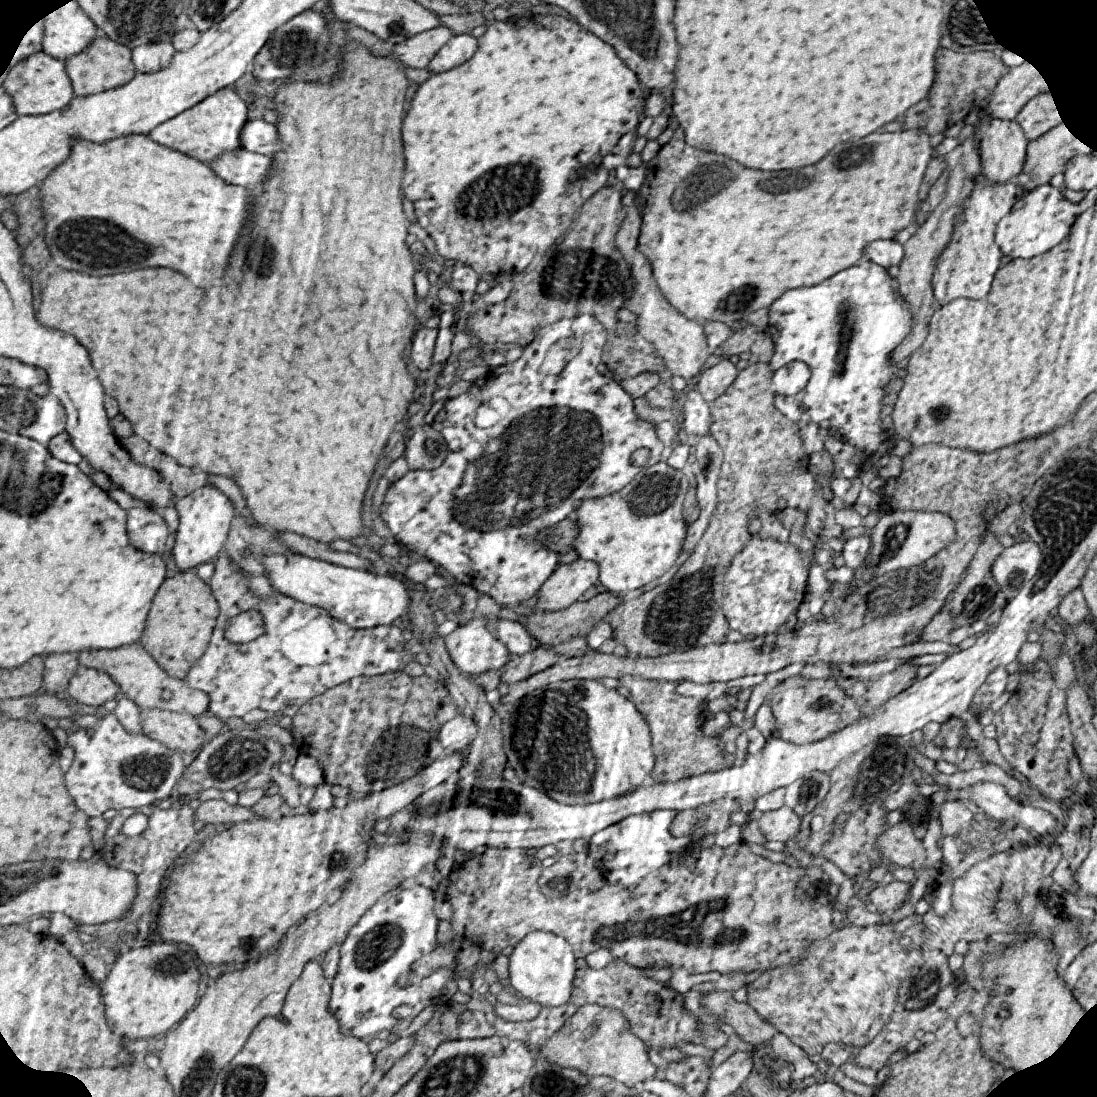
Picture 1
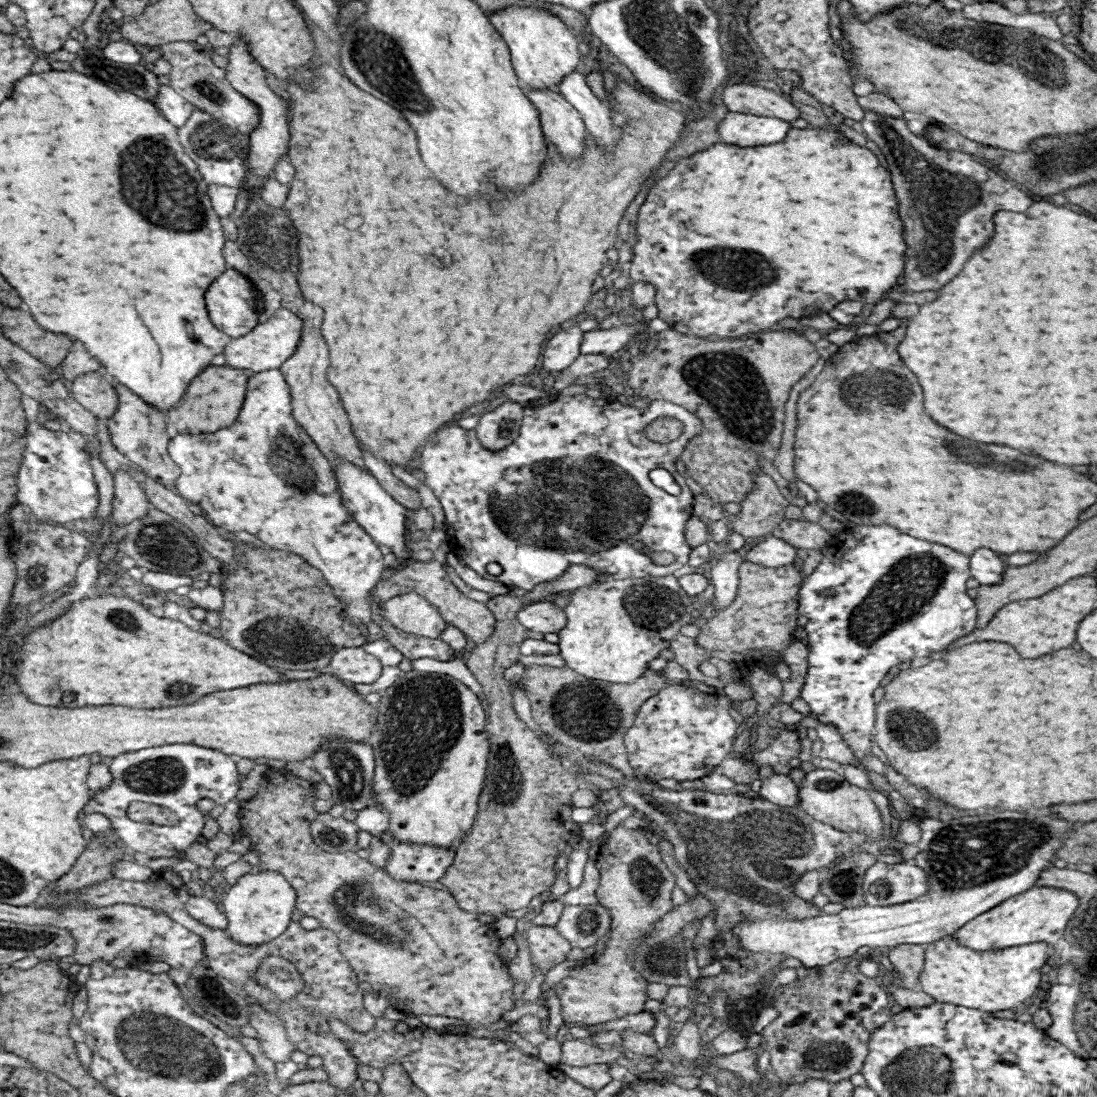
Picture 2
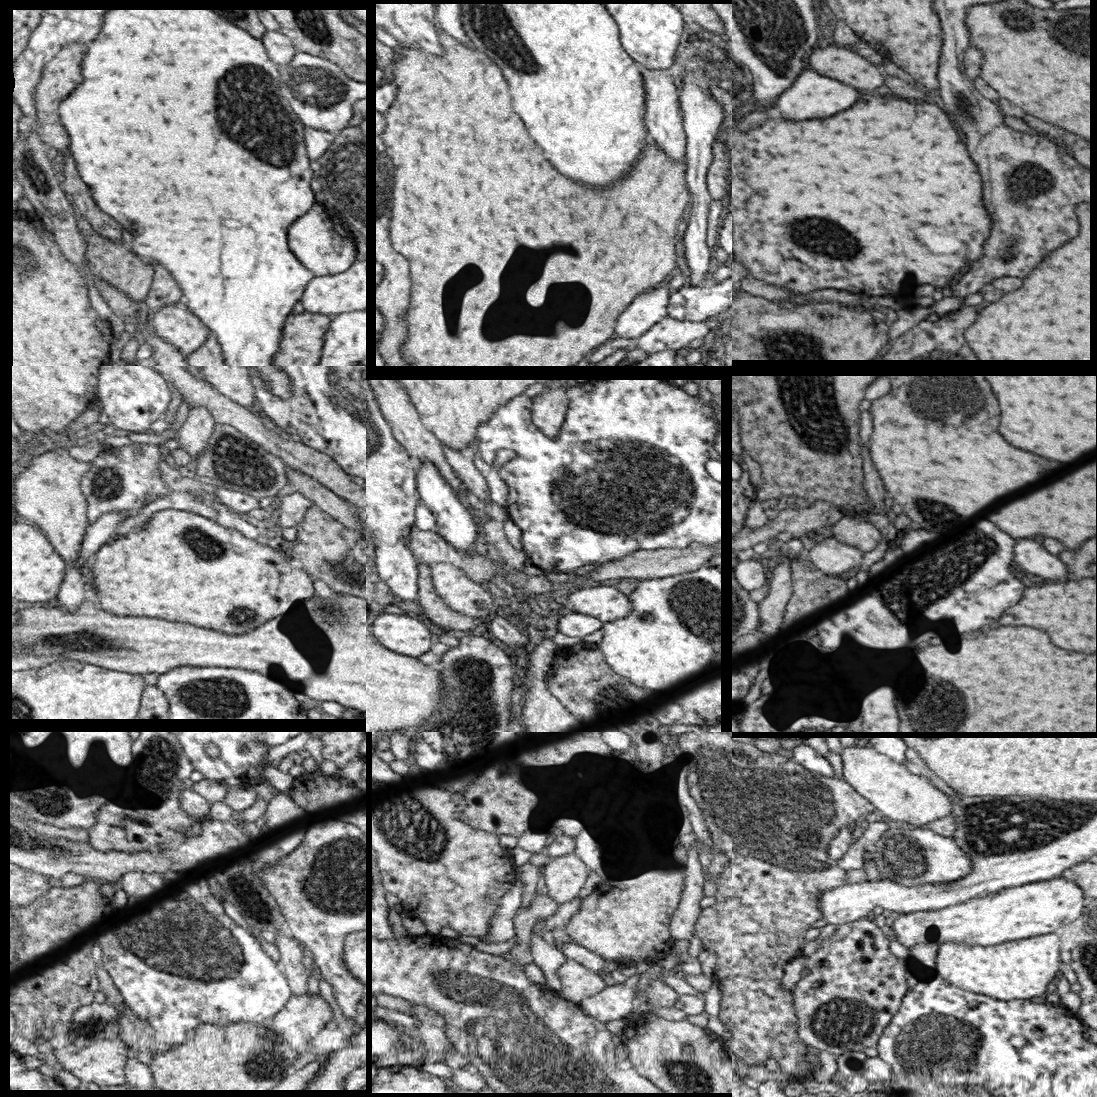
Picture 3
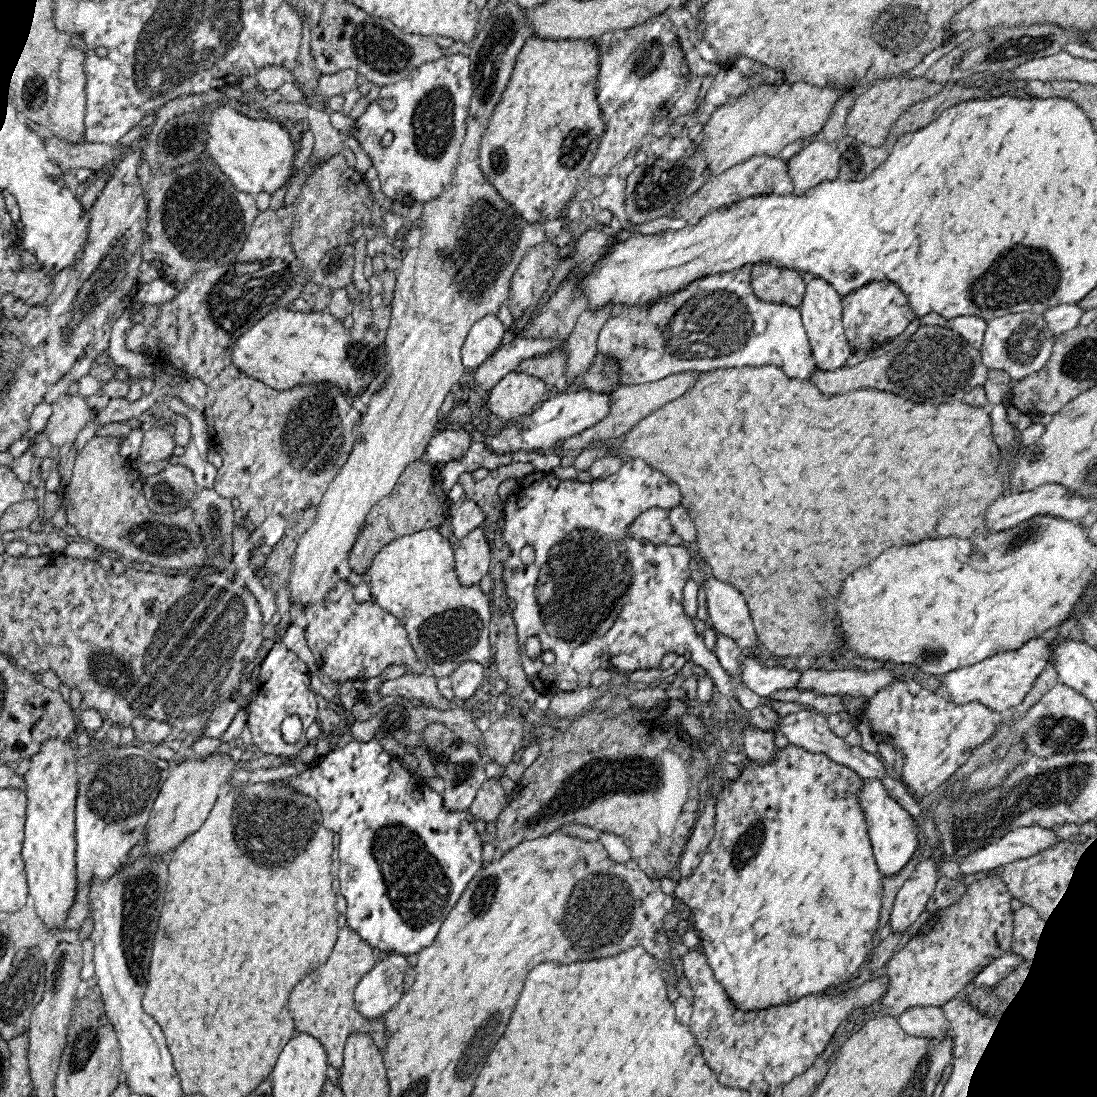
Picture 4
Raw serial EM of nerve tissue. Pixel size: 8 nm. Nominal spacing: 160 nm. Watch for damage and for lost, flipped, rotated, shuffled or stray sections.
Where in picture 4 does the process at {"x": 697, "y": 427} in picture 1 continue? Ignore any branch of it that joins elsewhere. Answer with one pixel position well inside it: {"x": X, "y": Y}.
{"x": 422, "y": 687}

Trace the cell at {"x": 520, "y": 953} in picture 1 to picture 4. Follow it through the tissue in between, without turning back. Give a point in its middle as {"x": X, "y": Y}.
{"x": 257, "y": 157}

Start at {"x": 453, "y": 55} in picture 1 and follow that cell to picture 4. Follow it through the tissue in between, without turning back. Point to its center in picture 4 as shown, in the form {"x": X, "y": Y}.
{"x": 894, "y": 835}

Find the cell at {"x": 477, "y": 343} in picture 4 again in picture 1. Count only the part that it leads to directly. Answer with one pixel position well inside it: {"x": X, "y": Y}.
{"x": 459, "y": 733}

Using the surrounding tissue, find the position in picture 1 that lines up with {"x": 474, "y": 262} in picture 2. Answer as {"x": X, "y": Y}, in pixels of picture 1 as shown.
{"x": 307, "y": 342}

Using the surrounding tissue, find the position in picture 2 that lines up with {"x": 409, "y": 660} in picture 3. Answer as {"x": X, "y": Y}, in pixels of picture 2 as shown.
{"x": 371, "y": 692}

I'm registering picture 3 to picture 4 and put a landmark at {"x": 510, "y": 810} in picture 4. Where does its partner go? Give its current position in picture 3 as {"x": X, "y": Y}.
{"x": 870, "y": 511}

